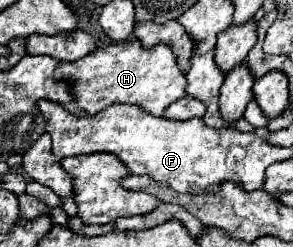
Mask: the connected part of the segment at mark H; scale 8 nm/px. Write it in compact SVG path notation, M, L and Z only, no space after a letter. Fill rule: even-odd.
M137 39L111 43L95 49L79 61L61 63L55 71L55 77L71 81L79 107L89 115L95 115L113 103L137 103L151 115L163 115L173 101L187 95L187 79L179 69L171 47L155 45L145 49Z

